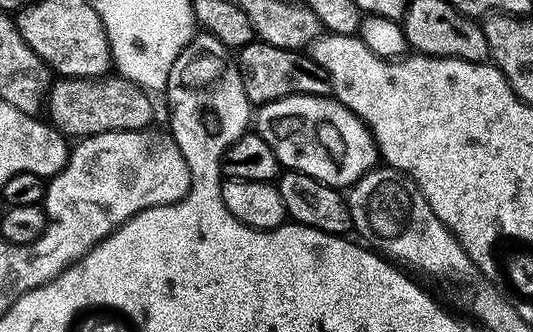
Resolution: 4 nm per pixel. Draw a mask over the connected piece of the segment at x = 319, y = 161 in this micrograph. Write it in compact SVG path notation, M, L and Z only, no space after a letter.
M287 96L259 105L254 114L254 130L274 150L283 169L304 173L341 190L371 171L380 156L370 132L348 128L348 124L356 123L353 112L330 96Z

